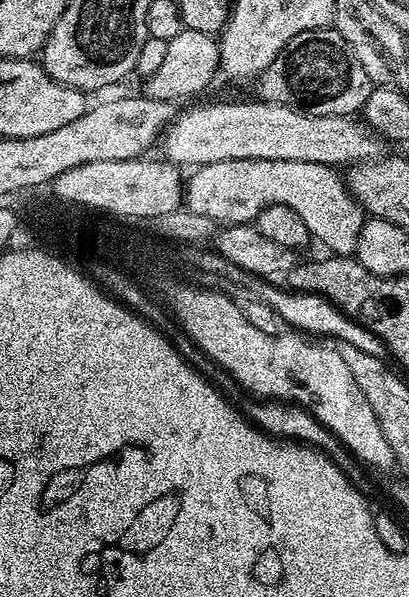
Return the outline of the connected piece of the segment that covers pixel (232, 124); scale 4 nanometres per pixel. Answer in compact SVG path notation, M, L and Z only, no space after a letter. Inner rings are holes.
M211 102L192 110L176 113L171 125L161 135L162 157L180 168L198 168L229 160L265 160L266 162L308 162L336 168L347 168L357 162L370 162L384 153L384 139L366 122L355 116L313 116L306 110L294 110L276 102Z

